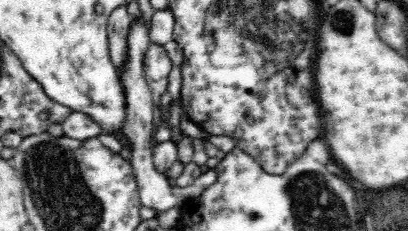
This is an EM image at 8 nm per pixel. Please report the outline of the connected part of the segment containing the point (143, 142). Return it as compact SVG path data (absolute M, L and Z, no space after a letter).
M144 16L138 19L133 19L128 33L128 61L124 65L122 71L121 82L126 88L125 95L127 98L127 114L122 125L123 142L128 143L132 148L131 165L136 177L137 190L139 191L139 198L141 199L144 207L150 207L158 213L172 209L172 207L186 207L190 200L198 197L205 189L208 189L212 183L217 181L217 172L215 169L209 169L206 173L202 173L192 185L186 187L172 186L168 181L169 178L166 174L160 174L153 163L153 147L155 142L153 135L155 134L154 125L154 99L152 89L149 83L146 82L144 76L144 57L152 45L151 38L149 37L149 27Z

